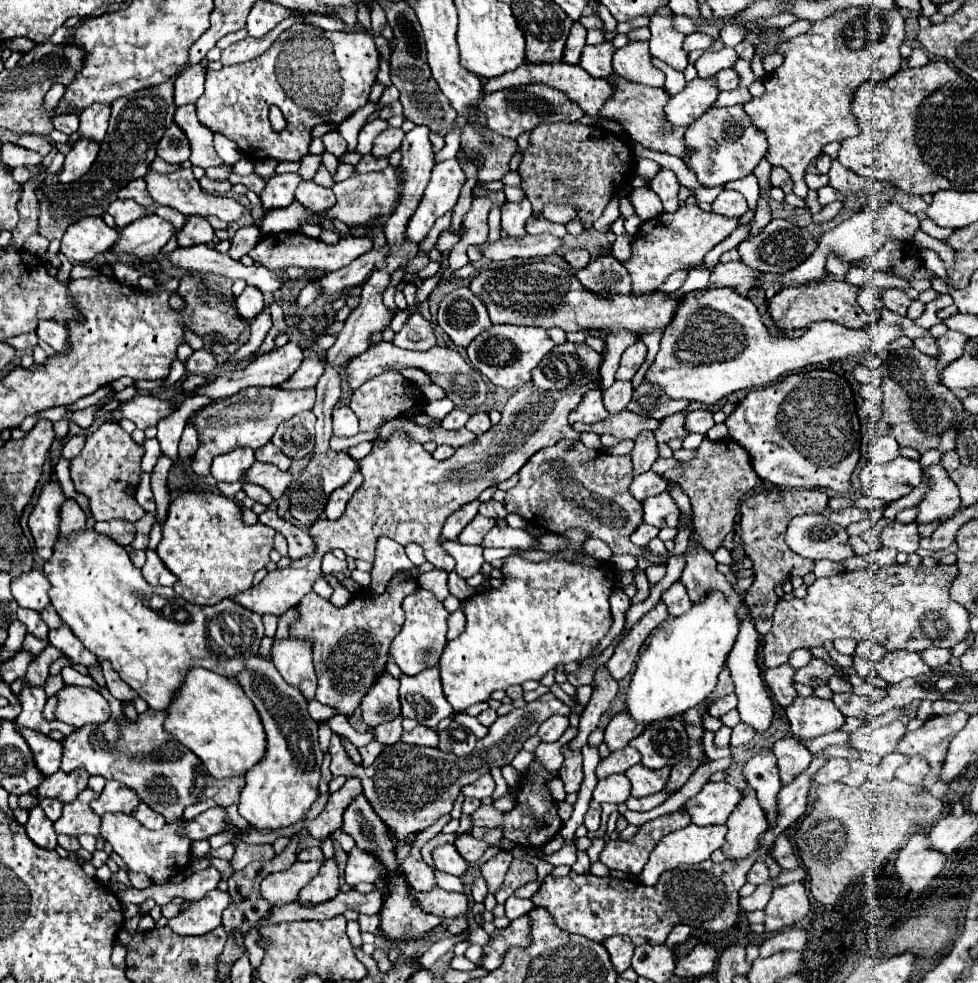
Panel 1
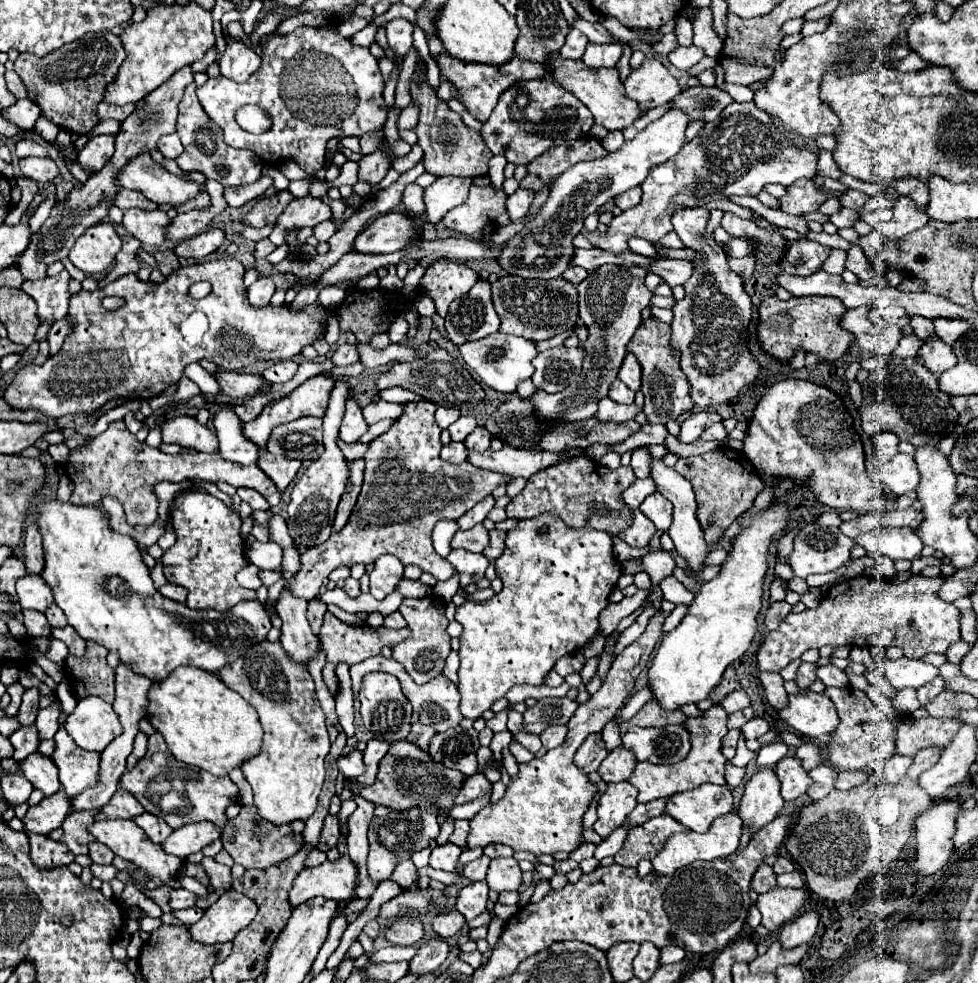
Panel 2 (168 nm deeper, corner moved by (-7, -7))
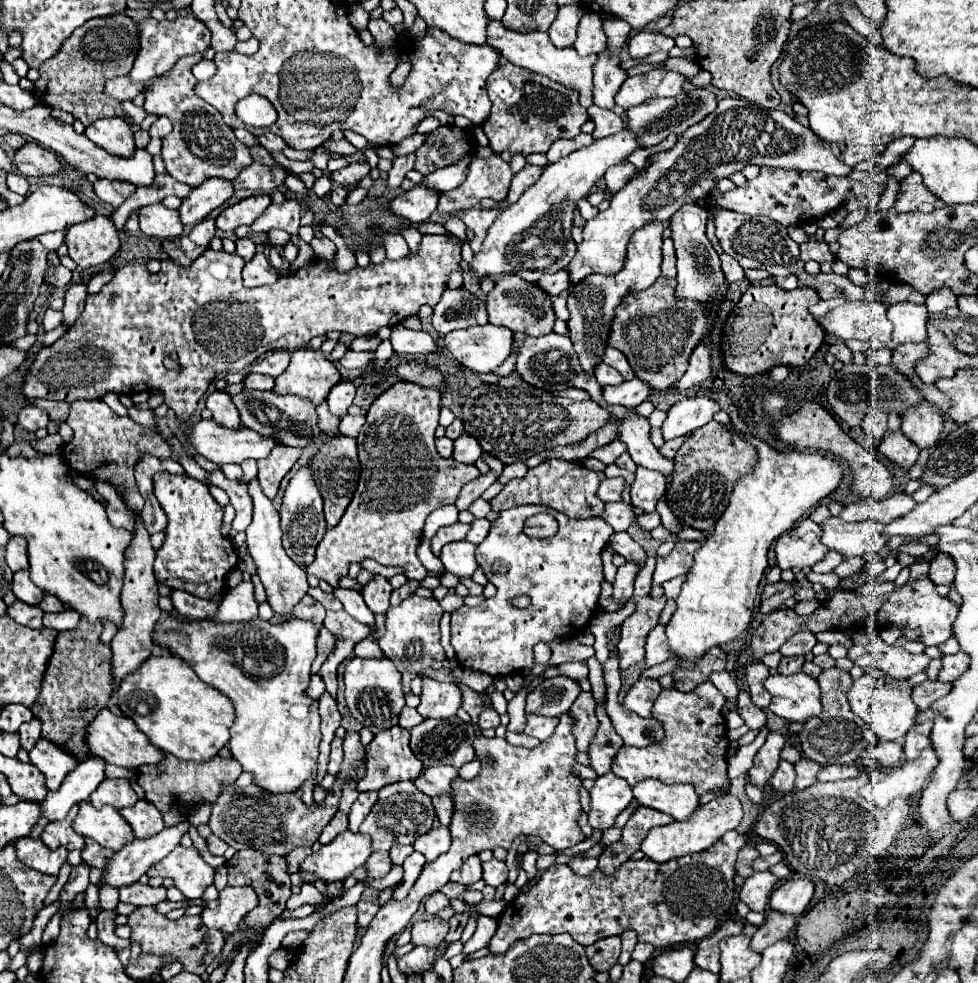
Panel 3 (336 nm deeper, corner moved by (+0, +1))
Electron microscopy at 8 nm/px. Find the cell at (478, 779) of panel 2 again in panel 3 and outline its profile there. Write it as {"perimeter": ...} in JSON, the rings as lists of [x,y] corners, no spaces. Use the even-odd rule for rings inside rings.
{"perimeter":[[[440,765],[440,767],[426,767],[426,773],[422,773],[422,777],[418,777],[418,781],[414,783],[428,797],[442,797],[450,793],[452,781],[456,777],[458,777],[458,769],[450,765]]]}

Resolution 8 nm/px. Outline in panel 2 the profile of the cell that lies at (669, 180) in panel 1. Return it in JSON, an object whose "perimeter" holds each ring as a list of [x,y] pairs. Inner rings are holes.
{"perimeter":[[[703,207],[683,209],[673,215],[673,227],[685,249],[695,251],[693,275],[683,285],[685,297],[673,307],[671,345],[681,349],[681,369],[691,383],[691,399],[697,409],[715,407],[737,397],[737,393],[755,383],[763,367],[747,349],[747,325],[751,323],[751,299],[743,291],[743,281],[727,265],[727,255],[713,237],[705,237],[709,213]]]}

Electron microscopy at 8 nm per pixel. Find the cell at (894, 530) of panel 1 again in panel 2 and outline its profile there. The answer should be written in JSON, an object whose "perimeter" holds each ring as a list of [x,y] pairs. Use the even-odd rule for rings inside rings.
{"perimeter":[[[881,527],[867,533],[861,533],[855,537],[855,543],[861,545],[869,555],[887,555],[889,559],[917,559],[923,543],[907,527],[895,529],[895,527]]]}

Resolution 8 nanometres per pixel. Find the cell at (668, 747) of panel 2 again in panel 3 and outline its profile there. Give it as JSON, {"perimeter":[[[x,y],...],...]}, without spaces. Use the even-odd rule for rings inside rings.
{"perimeter":[[[608,693],[606,699],[606,713],[612,719],[616,733],[624,739],[626,745],[650,747],[664,739],[664,725],[658,719],[644,719],[636,713],[622,709],[622,705],[618,703],[618,693]]]}

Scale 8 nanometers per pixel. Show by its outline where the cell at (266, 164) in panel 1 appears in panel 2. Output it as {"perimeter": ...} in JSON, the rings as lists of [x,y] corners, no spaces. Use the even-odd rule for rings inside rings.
{"perimeter":[[[263,175],[259,181],[255,181],[253,185],[243,185],[237,189],[225,189],[225,199],[229,203],[229,207],[241,207],[251,199],[263,197],[263,193],[273,185],[273,179]]]}

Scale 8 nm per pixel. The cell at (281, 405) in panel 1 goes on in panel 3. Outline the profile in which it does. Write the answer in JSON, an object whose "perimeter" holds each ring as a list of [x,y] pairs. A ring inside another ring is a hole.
{"perimeter":[[[298,349],[292,353],[288,369],[276,379],[272,391],[278,395],[300,393],[300,397],[320,405],[336,383],[340,383],[340,373],[330,359],[312,349]]]}

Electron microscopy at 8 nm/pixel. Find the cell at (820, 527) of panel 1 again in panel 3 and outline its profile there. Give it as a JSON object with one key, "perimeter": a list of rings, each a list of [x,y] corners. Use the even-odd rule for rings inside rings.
{"perimeter":[[[804,519],[776,541],[776,557],[780,569],[814,567],[826,557],[826,553],[828,549],[822,543],[822,527],[812,519]]]}

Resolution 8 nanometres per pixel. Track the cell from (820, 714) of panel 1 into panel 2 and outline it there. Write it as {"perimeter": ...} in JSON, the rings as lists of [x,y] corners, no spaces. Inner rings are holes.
{"perimeter":[[[811,689],[807,693],[789,695],[789,705],[779,711],[779,717],[801,735],[813,739],[831,733],[839,723],[833,701]]]}

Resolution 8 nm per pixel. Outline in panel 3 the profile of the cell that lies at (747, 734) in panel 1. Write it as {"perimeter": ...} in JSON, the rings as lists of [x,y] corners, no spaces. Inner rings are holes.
{"perimeter":[[[750,705],[750,707],[742,709],[740,717],[744,719],[744,723],[750,729],[762,729],[766,725],[766,713],[760,707],[756,707],[756,705]]]}

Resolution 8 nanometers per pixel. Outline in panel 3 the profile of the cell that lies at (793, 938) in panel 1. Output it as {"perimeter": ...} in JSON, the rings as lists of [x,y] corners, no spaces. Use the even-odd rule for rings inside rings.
{"perimeter":[[[808,877],[786,879],[774,889],[770,897],[770,909],[794,917],[804,915],[806,907],[812,901],[812,893],[814,893],[814,885]]]}

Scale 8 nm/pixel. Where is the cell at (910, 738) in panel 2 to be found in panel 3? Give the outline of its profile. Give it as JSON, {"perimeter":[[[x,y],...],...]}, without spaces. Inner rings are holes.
{"perimeter":[[[862,675],[854,681],[852,689],[848,691],[848,701],[852,711],[870,725],[870,729],[876,733],[880,741],[902,741],[910,727],[916,725],[918,707],[910,699],[910,685],[906,679],[890,685],[872,675]]]}

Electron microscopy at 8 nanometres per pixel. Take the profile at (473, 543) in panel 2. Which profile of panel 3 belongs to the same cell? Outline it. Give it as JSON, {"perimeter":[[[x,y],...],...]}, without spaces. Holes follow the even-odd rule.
{"perimeter":[[[454,523],[454,525],[438,529],[438,533],[432,537],[432,551],[436,555],[440,555],[440,549],[446,543],[450,543],[450,541],[462,541],[468,531],[470,531],[470,525],[464,525],[464,523]]]}

